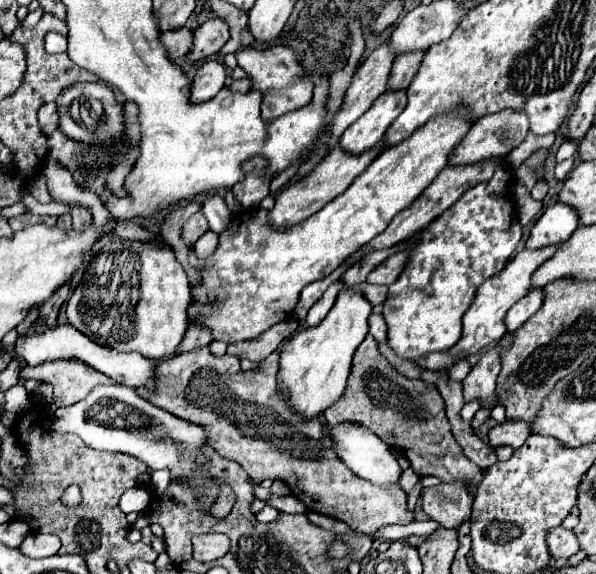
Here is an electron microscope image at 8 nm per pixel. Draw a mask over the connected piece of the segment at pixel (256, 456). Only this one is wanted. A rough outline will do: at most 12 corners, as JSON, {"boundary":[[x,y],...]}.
{"boundary":[[206,345],[134,389],[202,425],[252,481],[282,479],[360,533],[410,523],[404,489],[336,457],[278,389]]}

